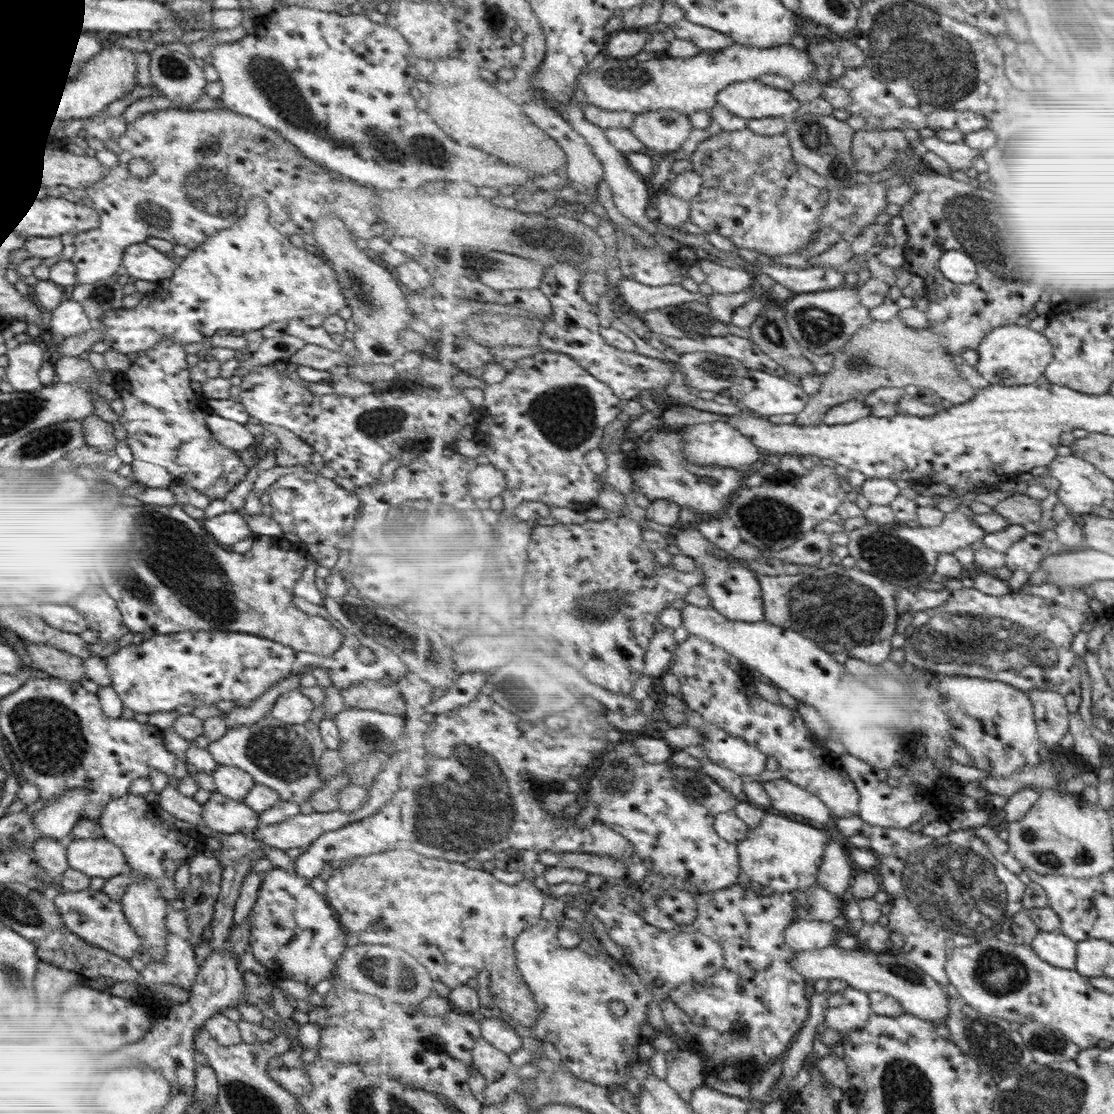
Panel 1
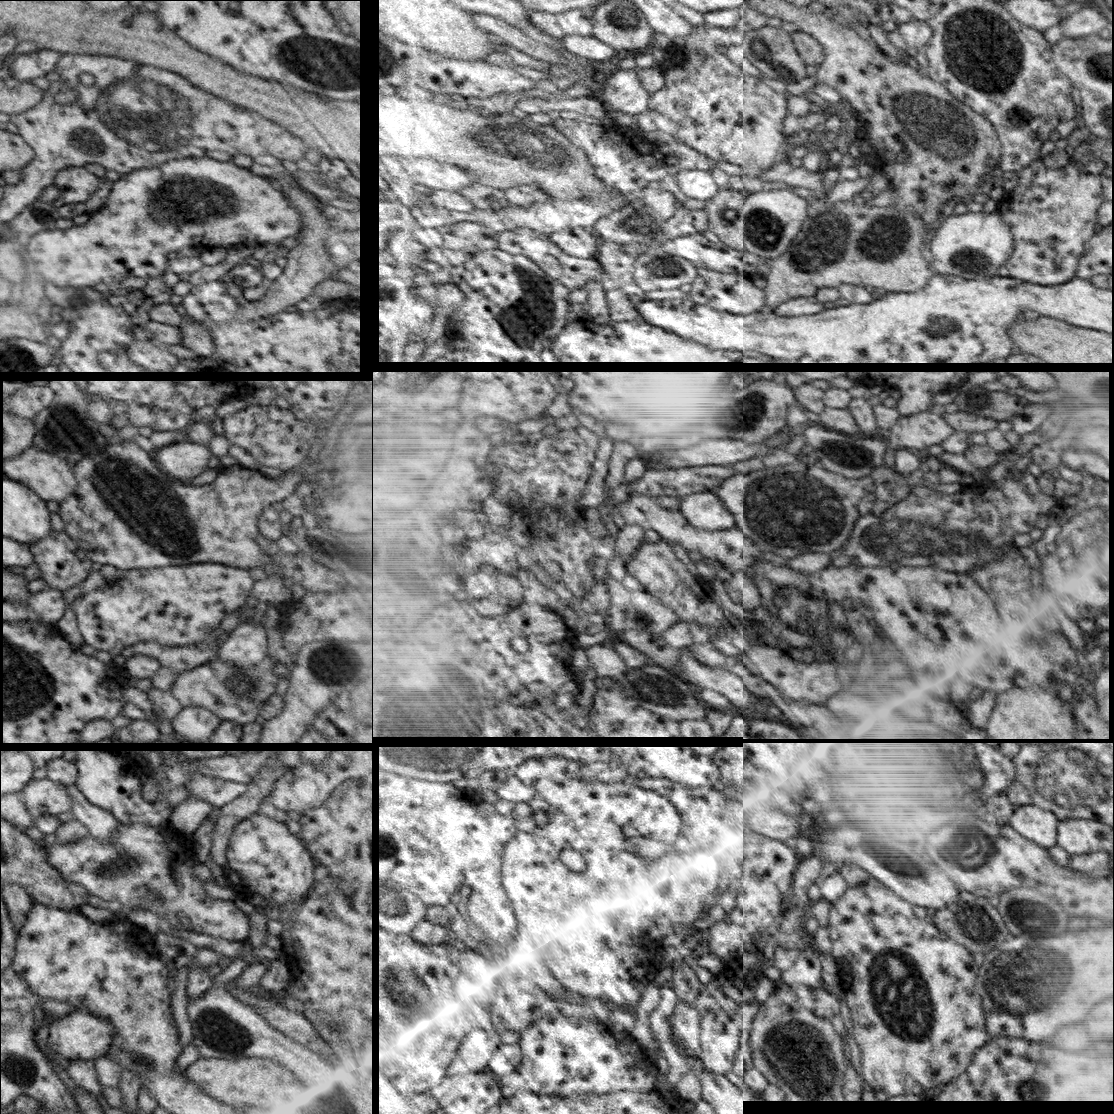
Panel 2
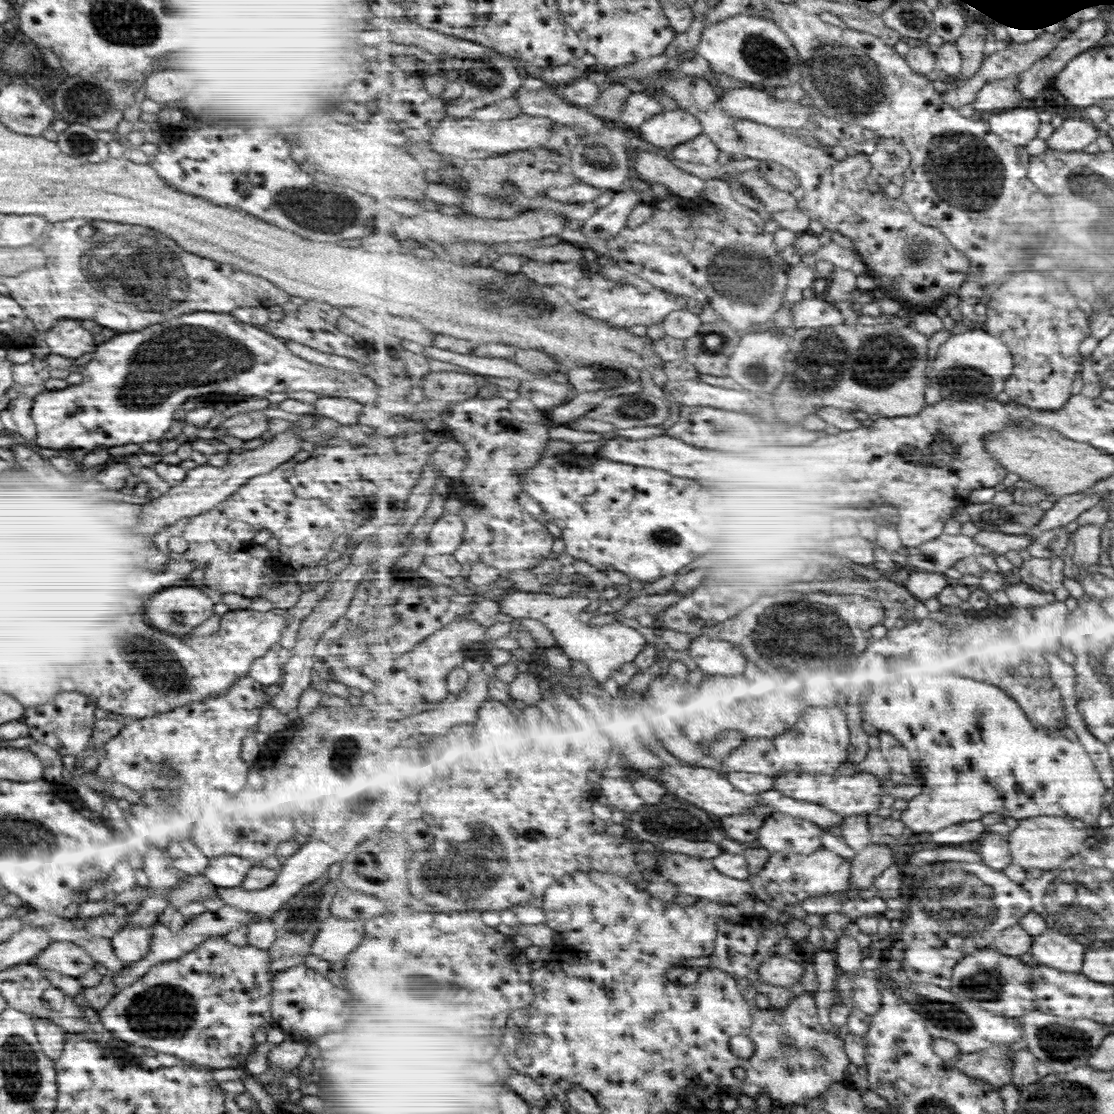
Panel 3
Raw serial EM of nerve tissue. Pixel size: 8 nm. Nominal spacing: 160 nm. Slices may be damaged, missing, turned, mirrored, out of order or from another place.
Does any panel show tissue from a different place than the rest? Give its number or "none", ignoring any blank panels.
none

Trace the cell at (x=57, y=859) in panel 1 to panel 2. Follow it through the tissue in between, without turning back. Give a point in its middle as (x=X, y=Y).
(x=10, y=807)

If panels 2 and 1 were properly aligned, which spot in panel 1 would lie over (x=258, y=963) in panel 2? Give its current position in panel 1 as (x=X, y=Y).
(x=288, y=1034)

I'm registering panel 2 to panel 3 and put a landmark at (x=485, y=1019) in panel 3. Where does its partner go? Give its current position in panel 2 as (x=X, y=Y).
(x=453, y=885)

